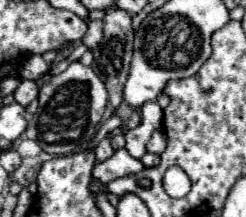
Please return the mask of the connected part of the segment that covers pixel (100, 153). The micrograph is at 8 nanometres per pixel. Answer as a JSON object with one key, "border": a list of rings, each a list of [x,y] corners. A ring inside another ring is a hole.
{"border":[[[110,135],[108,137],[104,137],[100,143],[98,143],[98,147],[94,149],[94,155],[96,155],[96,163],[102,163],[102,161],[106,161],[108,157],[112,157],[112,147],[110,147]]]}

